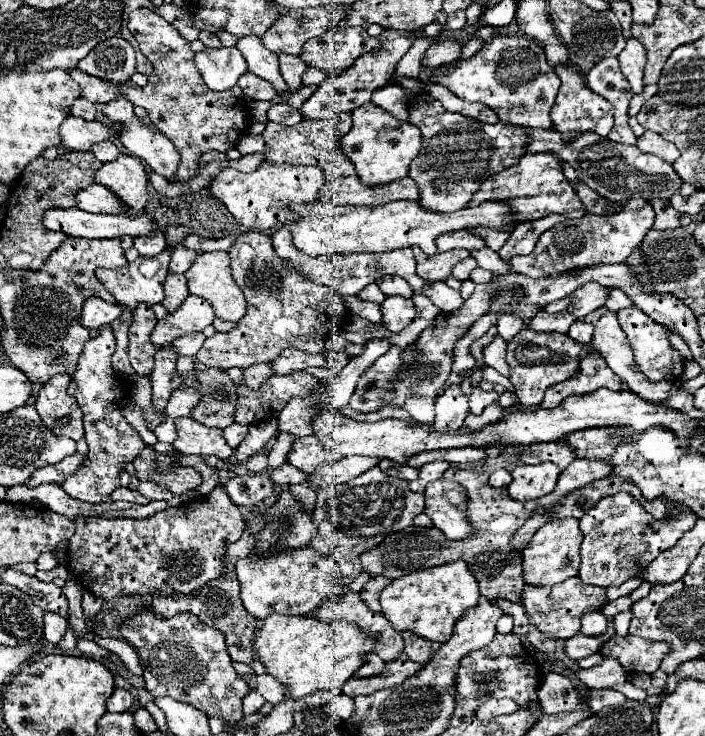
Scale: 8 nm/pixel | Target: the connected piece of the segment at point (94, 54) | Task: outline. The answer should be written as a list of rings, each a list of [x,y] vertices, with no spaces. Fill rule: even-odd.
[[[116,34],[114,38],[100,42],[96,50],[90,50],[88,56],[78,62],[78,70],[114,84],[128,84],[136,72],[134,48]]]

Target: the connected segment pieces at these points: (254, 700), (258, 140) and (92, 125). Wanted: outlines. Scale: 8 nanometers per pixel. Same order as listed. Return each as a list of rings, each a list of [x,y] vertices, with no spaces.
[[[250,690],[250,692],[244,696],[244,714],[254,714],[264,702],[266,702],[266,700],[264,700],[258,692]]]
[[[244,134],[238,144],[236,144],[238,152],[240,154],[256,154],[256,152],[262,152],[264,150],[264,138],[262,136],[254,136],[254,134]]]
[[[66,116],[60,124],[60,138],[68,150],[90,150],[92,144],[114,138],[114,130],[98,120],[86,122],[76,116]]]

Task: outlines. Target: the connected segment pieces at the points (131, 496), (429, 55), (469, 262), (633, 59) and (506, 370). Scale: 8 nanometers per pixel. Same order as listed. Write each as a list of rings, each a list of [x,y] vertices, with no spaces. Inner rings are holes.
[[[118,488],[112,492],[112,500],[124,500],[124,502],[136,502],[136,504],[148,504],[150,500],[144,498],[140,492],[130,488]]]
[[[444,38],[438,44],[432,44],[422,58],[422,68],[424,70],[434,70],[442,64],[456,62],[462,56],[462,44],[454,38]]]
[[[466,258],[464,262],[458,262],[456,266],[454,266],[454,270],[452,270],[452,276],[454,278],[458,278],[458,280],[468,280],[468,276],[470,276],[470,272],[476,268],[478,264],[474,262],[474,258]]]
[[[628,38],[626,40],[626,48],[620,52],[618,60],[620,60],[620,68],[624,72],[624,76],[628,78],[632,92],[640,94],[644,90],[644,46],[640,46],[640,42],[636,42],[636,38]]]
[[[496,336],[496,340],[484,348],[484,362],[502,376],[510,376],[510,366],[506,362],[506,342],[500,336]]]

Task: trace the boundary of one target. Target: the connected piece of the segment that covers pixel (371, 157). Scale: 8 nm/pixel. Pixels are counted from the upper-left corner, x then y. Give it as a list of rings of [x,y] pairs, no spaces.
[[[360,106],[354,110],[354,126],[342,138],[342,150],[356,166],[356,172],[364,184],[386,184],[408,174],[410,162],[418,156],[422,148],[420,130],[410,124],[394,118],[378,106]]]

